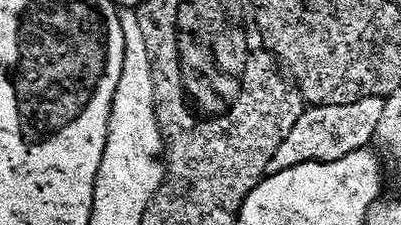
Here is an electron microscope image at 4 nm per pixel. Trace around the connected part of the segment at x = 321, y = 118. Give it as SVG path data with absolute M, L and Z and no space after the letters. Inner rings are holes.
M367 97L358 103L347 105L310 106L291 129L287 141L279 145L279 153L269 166L269 174L283 173L283 169L295 169L304 163L334 163L356 151L364 151L377 138L379 121L383 118L385 99Z

